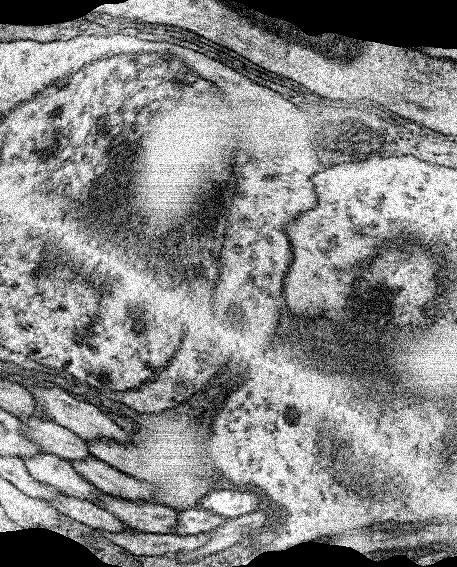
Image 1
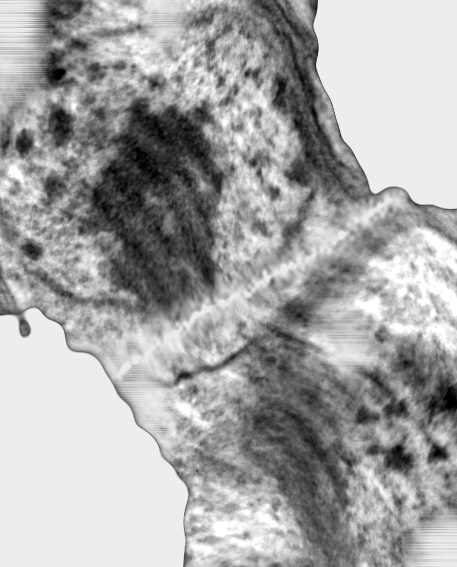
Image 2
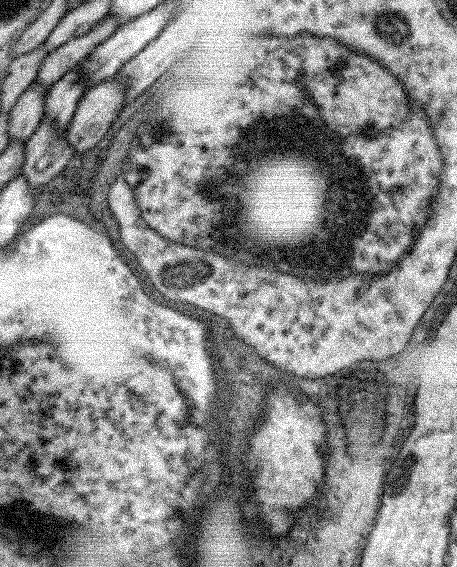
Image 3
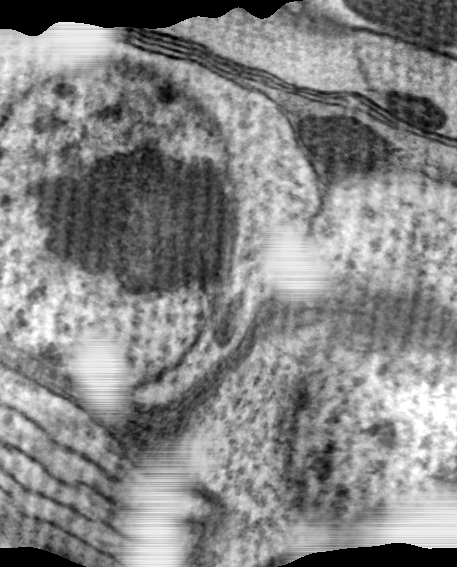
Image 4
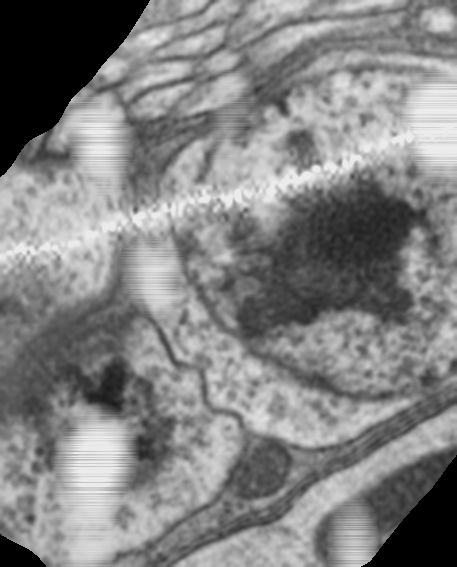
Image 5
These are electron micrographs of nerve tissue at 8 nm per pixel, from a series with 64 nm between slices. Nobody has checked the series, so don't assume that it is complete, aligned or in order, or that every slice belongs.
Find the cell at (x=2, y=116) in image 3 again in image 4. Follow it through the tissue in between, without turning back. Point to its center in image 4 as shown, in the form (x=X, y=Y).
(x=101, y=535)

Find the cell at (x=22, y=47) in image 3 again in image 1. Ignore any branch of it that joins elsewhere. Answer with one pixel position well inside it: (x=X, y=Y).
(x=28, y=513)

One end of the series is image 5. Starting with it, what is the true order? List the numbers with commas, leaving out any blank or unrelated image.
5, 1, 2, 4, 3

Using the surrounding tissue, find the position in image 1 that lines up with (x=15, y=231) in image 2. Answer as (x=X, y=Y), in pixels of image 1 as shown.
(x=152, y=67)

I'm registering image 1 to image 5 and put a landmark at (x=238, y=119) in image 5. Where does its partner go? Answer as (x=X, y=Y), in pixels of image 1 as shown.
(x=99, y=392)

